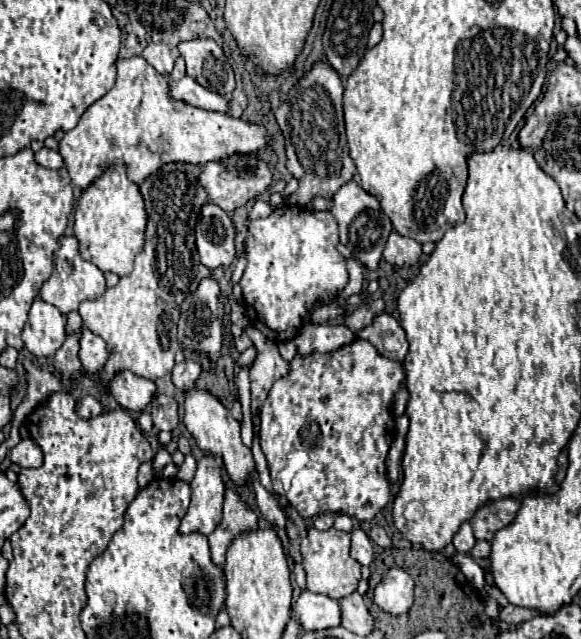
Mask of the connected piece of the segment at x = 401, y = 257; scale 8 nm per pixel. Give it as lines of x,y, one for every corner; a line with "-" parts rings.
398,231
390,233
384,247
384,259
390,265
398,265
398,267
414,265
420,255
422,255
422,247
418,241
414,241
412,237
404,237

